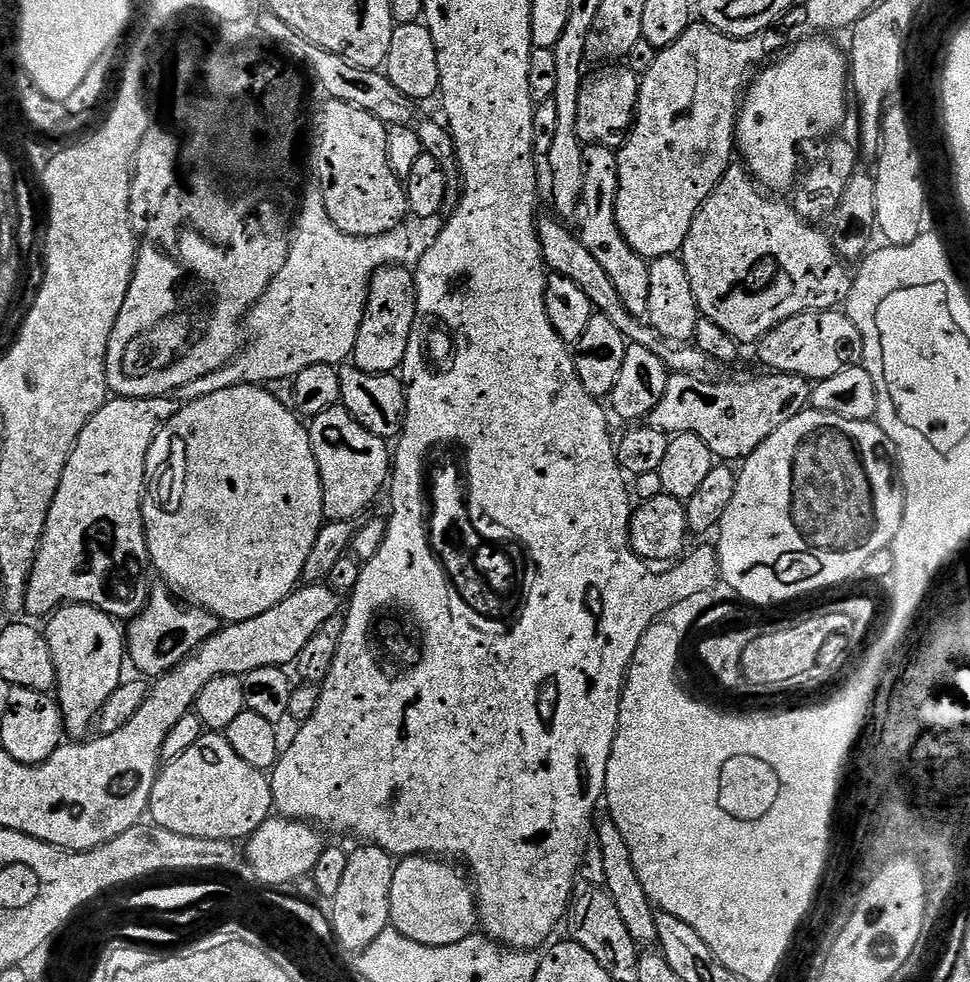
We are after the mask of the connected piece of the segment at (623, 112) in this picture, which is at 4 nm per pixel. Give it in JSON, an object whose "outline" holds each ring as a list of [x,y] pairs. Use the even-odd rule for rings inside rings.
{"outline":[[[608,64],[594,74],[589,73],[579,90],[577,131],[584,145],[602,144],[617,147],[620,138],[635,121],[637,98],[640,96],[640,78],[624,64]]]}

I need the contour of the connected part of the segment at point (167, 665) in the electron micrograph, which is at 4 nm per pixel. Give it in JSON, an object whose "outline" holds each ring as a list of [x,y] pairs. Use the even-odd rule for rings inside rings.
{"outline":[[[153,591],[140,615],[126,628],[127,659],[131,667],[133,664],[140,671],[137,673],[148,678],[159,678],[172,668],[177,668],[186,657],[198,651],[218,631],[217,617],[208,609],[187,599],[175,600],[171,596],[173,593],[168,592]]]}

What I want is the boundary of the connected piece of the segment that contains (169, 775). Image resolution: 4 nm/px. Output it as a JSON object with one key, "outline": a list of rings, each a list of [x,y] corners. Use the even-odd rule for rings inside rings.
{"outline":[[[205,734],[186,754],[161,767],[148,803],[151,823],[190,838],[247,841],[274,812],[269,777],[234,754],[220,734]]]}

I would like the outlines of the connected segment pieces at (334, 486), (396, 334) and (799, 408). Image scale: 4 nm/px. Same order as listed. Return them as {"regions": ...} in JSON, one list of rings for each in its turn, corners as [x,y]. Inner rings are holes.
{"regions":[[[[342,406],[311,417],[308,437],[312,440],[314,458],[324,487],[325,517],[329,521],[363,517],[363,512],[389,483],[390,469],[394,464],[389,441],[370,434],[370,430],[361,426]]],[[[386,265],[373,273],[369,282],[368,301],[354,353],[355,367],[370,374],[392,374],[408,357],[408,343],[414,339],[412,327],[418,321],[416,311],[416,277],[407,267]]],[[[671,373],[662,402],[650,410],[647,427],[669,434],[694,434],[706,442],[713,454],[724,462],[743,462],[774,430],[809,407],[812,384],[800,376],[764,374],[757,380],[731,384],[728,380],[704,380],[703,375]]]]}

